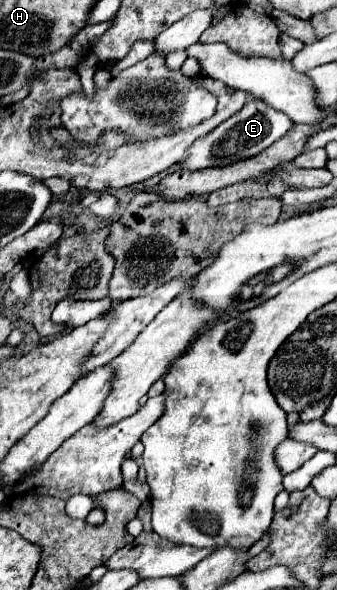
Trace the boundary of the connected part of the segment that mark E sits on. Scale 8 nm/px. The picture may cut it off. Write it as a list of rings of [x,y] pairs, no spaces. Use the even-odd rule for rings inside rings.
[[[251,98],[237,114],[227,118],[223,124],[219,124],[207,136],[193,142],[191,148],[187,150],[189,156],[177,164],[181,166],[181,170],[203,170],[203,168],[229,166],[243,158],[251,158],[251,156],[257,156],[259,152],[267,150],[273,142],[277,142],[281,136],[285,136],[291,128],[293,128],[293,122],[287,118],[287,114],[273,110],[263,100]]]

